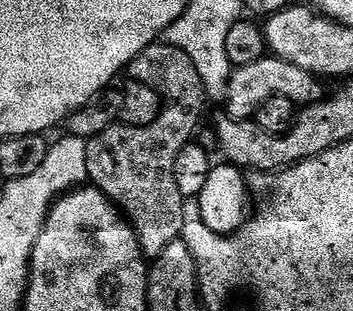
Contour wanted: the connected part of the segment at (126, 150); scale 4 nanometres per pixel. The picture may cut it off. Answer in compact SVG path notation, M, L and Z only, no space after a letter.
M157 40L151 46L147 46L128 65L126 74L131 81L141 82L154 88L154 92L160 94L163 106L158 119L146 128L127 126L118 122L98 136L87 139L88 182L95 189L101 190L109 202L131 222L132 231L140 241L140 249L149 259L155 260L160 254L166 252L166 248L170 248L170 244L181 241L184 233L186 200L182 192L178 192L178 184L174 180L174 160L178 152L182 152L182 148L186 148L195 139L193 136L200 126L200 117L204 114L206 91L198 76L198 68L194 68L194 60L190 60L190 56L182 52L182 48L174 48L166 40Z

